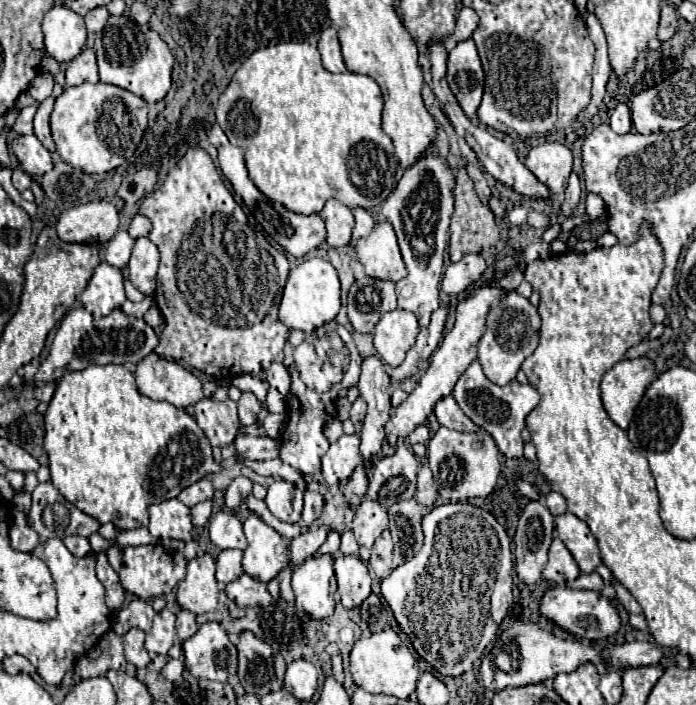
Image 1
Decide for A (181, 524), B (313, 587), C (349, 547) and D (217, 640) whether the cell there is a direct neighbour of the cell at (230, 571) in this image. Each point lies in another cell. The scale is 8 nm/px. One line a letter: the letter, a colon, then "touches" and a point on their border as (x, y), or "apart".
A: apart
B: apart
C: apart
D: apart

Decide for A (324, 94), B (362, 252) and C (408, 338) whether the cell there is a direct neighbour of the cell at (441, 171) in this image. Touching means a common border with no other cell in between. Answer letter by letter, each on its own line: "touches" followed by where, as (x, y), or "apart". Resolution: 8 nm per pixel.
A: touches (388, 195)
B: touches (399, 248)
C: touches (411, 312)

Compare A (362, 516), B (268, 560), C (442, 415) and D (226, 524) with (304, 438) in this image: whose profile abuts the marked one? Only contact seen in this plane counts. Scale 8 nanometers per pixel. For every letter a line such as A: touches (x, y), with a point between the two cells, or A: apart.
A: apart
B: apart
C: apart
D: apart

